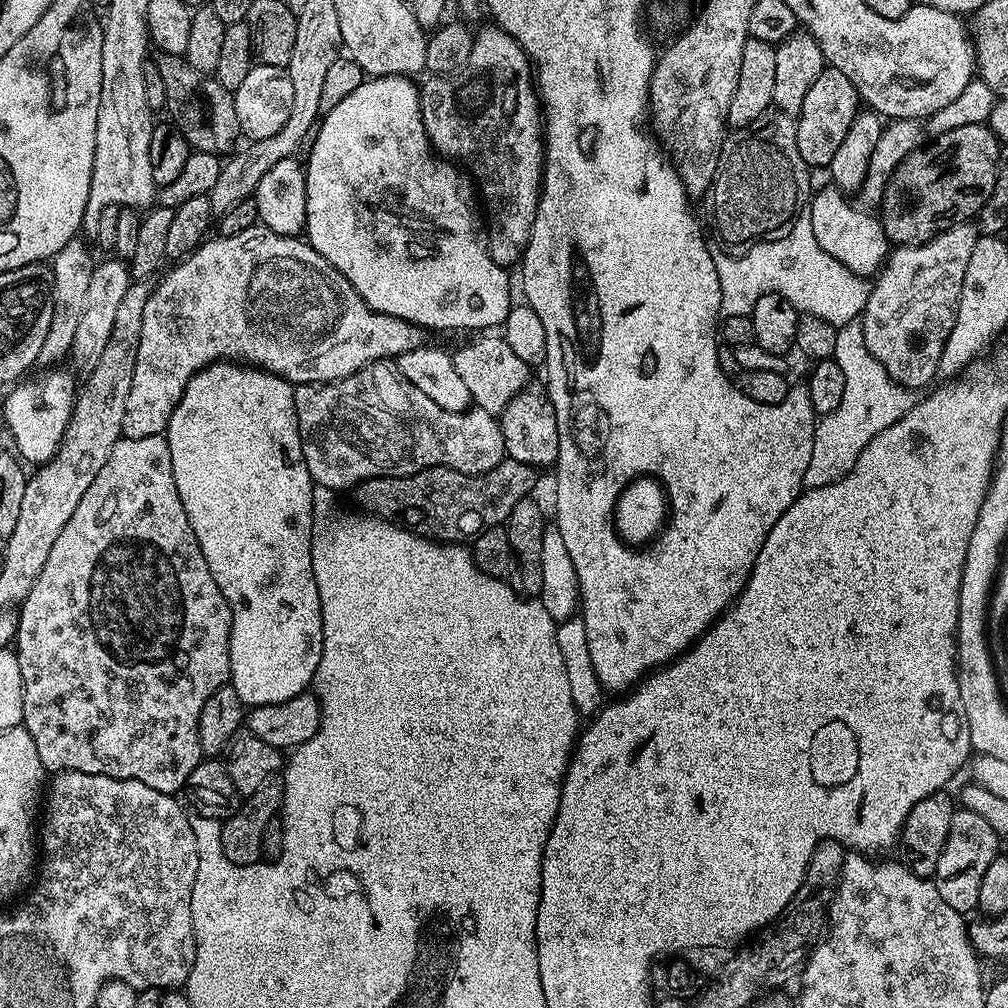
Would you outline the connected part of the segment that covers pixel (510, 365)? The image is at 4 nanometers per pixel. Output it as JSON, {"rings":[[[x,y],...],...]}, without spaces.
{"rings":[[[480,334],[477,340],[464,344],[460,349],[452,352],[454,370],[458,370],[462,382],[470,389],[472,403],[477,408],[486,410],[486,414],[499,417],[506,410],[510,398],[518,394],[524,385],[529,383],[530,365],[522,362],[514,350],[505,342],[500,334]]]}

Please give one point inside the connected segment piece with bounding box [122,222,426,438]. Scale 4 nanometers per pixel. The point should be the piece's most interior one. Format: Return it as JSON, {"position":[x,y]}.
{"position":[271,301]}

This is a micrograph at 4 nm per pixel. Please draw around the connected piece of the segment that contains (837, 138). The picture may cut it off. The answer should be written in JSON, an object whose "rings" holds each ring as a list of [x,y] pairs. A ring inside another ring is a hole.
{"rings":[[[826,66],[818,78],[814,78],[814,86],[810,86],[806,99],[802,102],[796,121],[796,149],[798,154],[808,163],[809,169],[827,169],[834,158],[834,150],[842,146],[842,138],[846,138],[846,130],[856,121],[857,112],[861,111],[862,101],[856,88],[842,74],[842,70]]]}

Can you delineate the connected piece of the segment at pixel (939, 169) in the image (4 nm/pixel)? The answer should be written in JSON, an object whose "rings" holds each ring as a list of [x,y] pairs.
{"rings":[[[983,123],[946,130],[915,148],[896,167],[878,205],[878,219],[889,241],[896,246],[924,244],[956,224],[979,217],[986,198],[994,191],[1001,143]]]}

